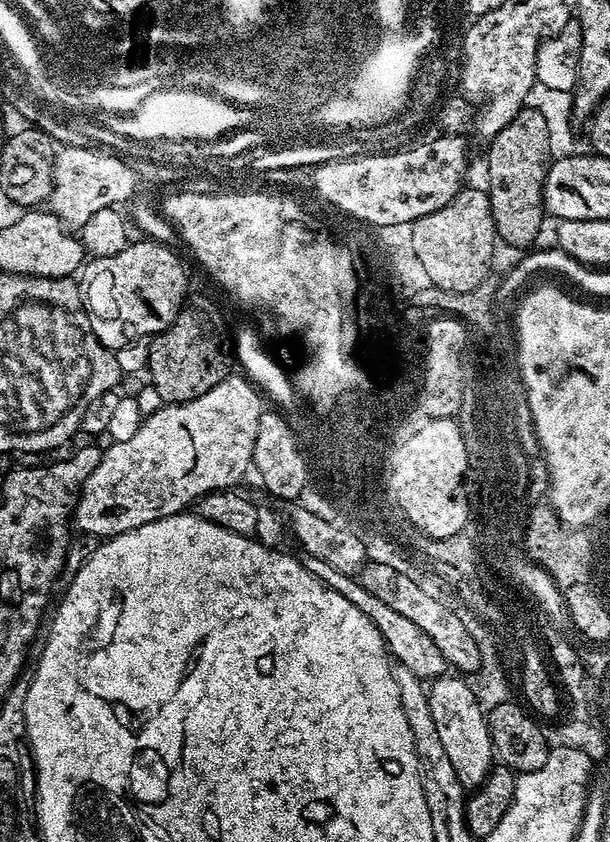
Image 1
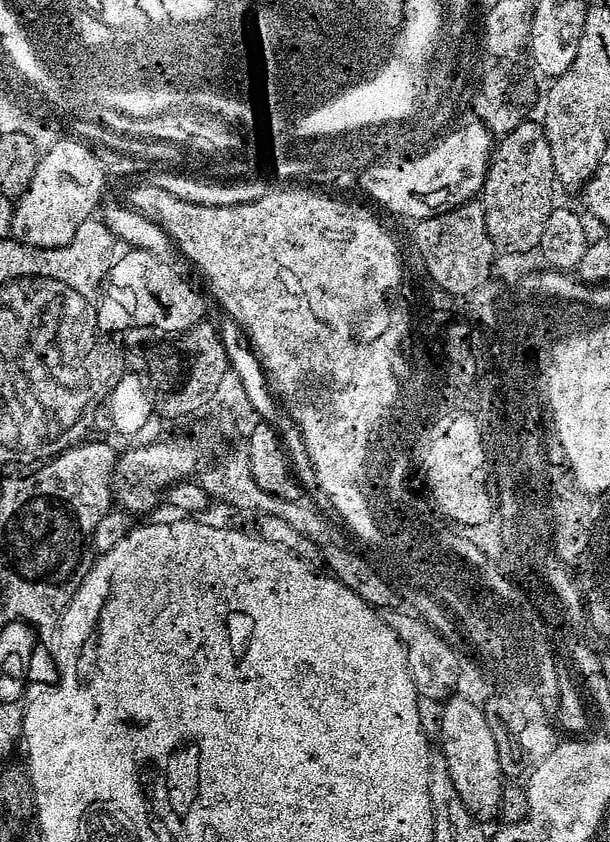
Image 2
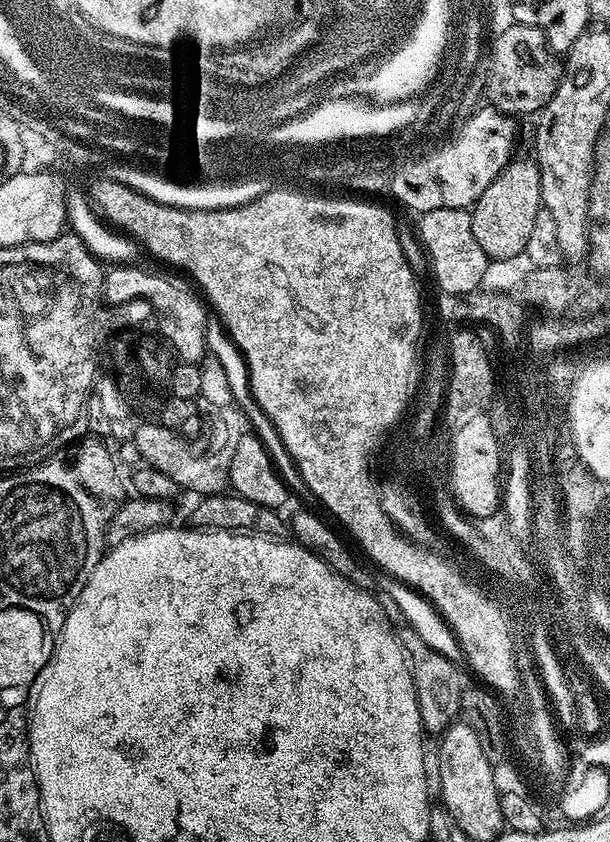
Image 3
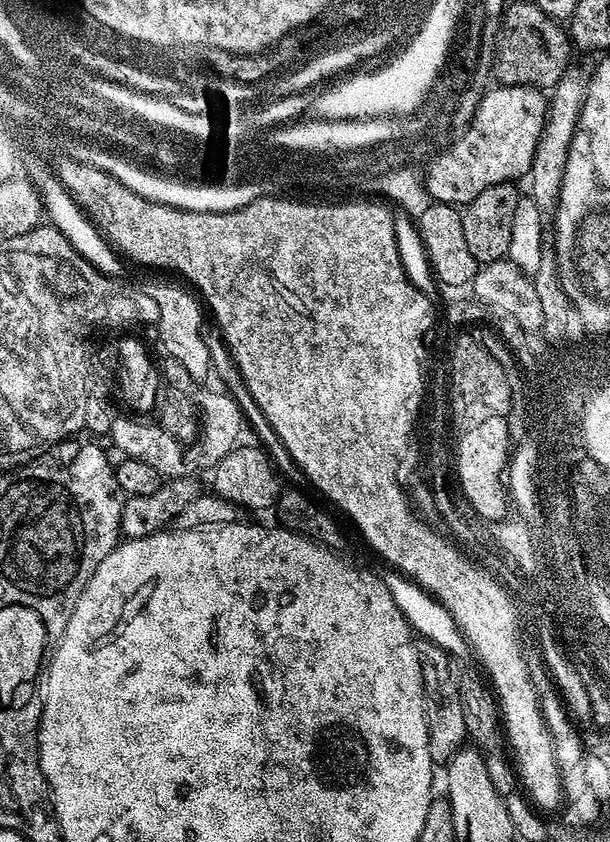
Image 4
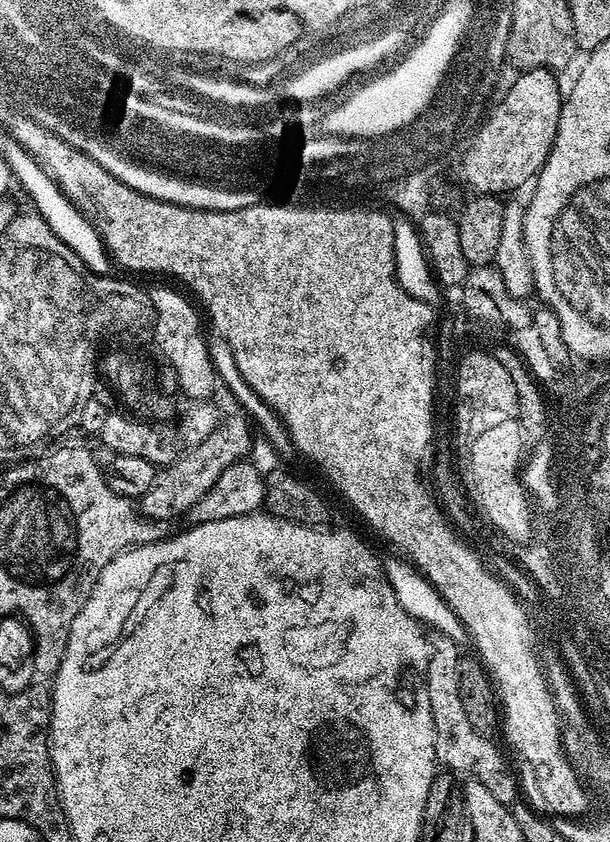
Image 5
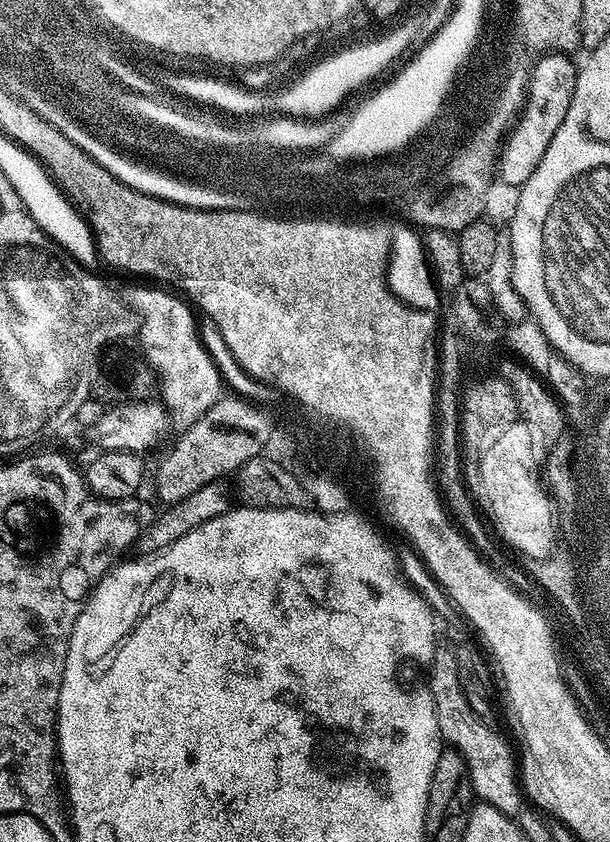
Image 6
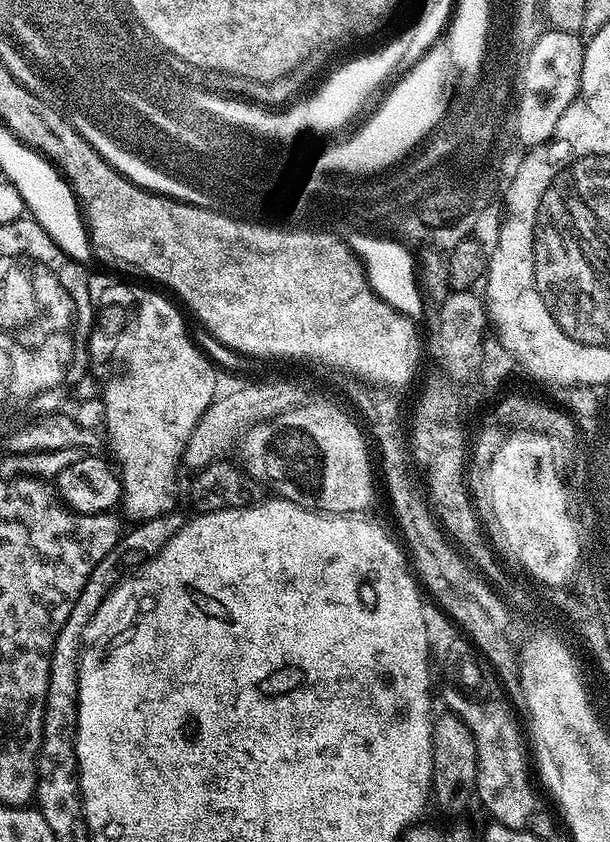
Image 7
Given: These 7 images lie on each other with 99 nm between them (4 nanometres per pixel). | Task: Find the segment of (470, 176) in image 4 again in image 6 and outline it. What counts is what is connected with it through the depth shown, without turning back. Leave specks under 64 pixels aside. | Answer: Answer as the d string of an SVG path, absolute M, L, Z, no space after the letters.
M552 52L551 62L538 65L534 95L530 97L528 108L521 112L520 132L512 136L513 145L510 151L504 152L504 168L499 179L513 186L522 186L531 173L542 162L542 154L546 154L546 146L558 134L558 126L562 126L562 118L566 118L566 110L570 110L570 102L576 89L577 65L572 65L573 57L562 52Z

